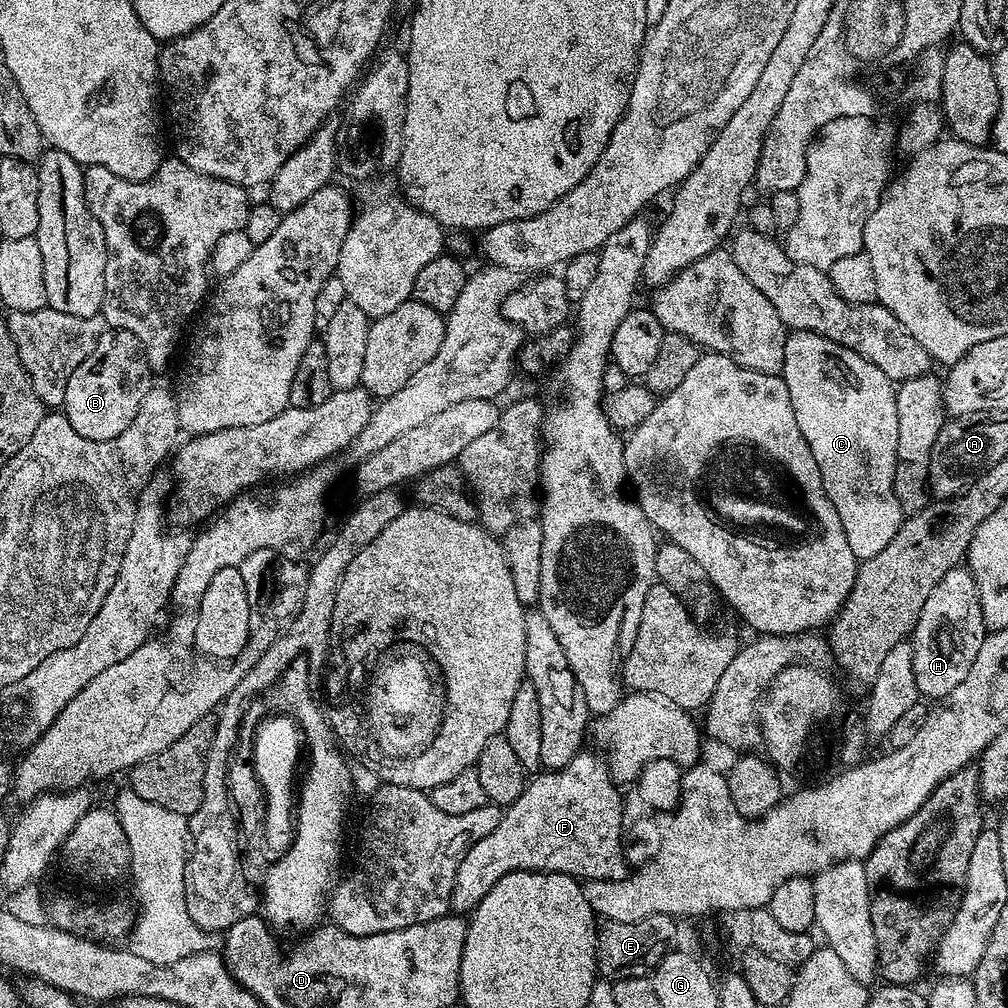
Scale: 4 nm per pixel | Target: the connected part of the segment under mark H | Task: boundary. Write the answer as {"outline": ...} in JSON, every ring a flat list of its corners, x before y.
{"outline":[[964,566,946,570,942,582,930,590,930,598,926,598,926,606,922,606,922,614,918,614,916,628,910,637,914,682,921,697,939,702,948,696,950,690,970,674,970,666,974,666,974,658,978,658,985,635,980,595,971,571]]}

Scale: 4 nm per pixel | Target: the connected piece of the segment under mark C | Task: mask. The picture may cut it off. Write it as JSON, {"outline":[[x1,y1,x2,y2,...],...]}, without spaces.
{"outline":[[788,332,786,354,782,373,786,390,790,390,790,402,794,406,794,418,802,438,818,462,822,474,822,486,838,510,838,519,842,521,842,530,846,530,846,542,854,550,857,561,874,558,886,550,890,538,898,534,906,514,900,509,898,498,894,494,894,466,898,458,898,406,896,405,897,385,878,366,866,362,854,350,834,342,817,332]]}

